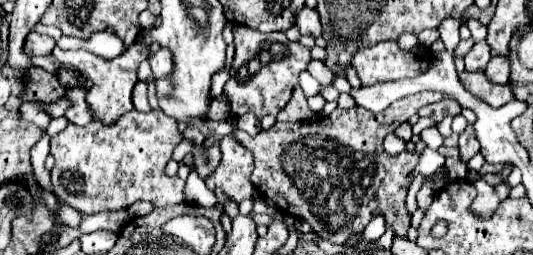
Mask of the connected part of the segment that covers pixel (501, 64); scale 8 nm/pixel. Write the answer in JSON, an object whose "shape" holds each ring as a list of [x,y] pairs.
{"shape":[[[492,57],[484,73],[492,83],[508,83],[508,79],[510,79],[510,63],[504,57],[496,57],[496,59]]]}

